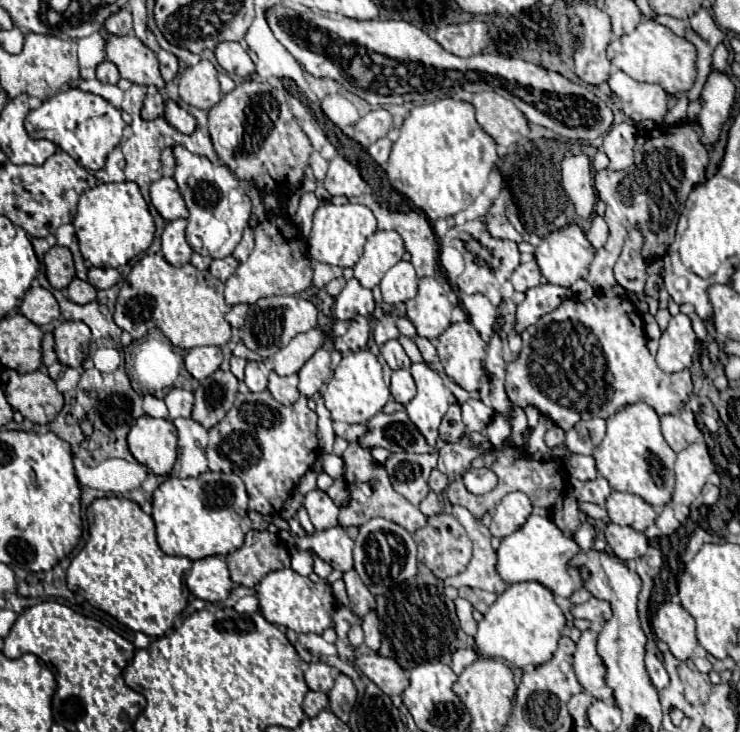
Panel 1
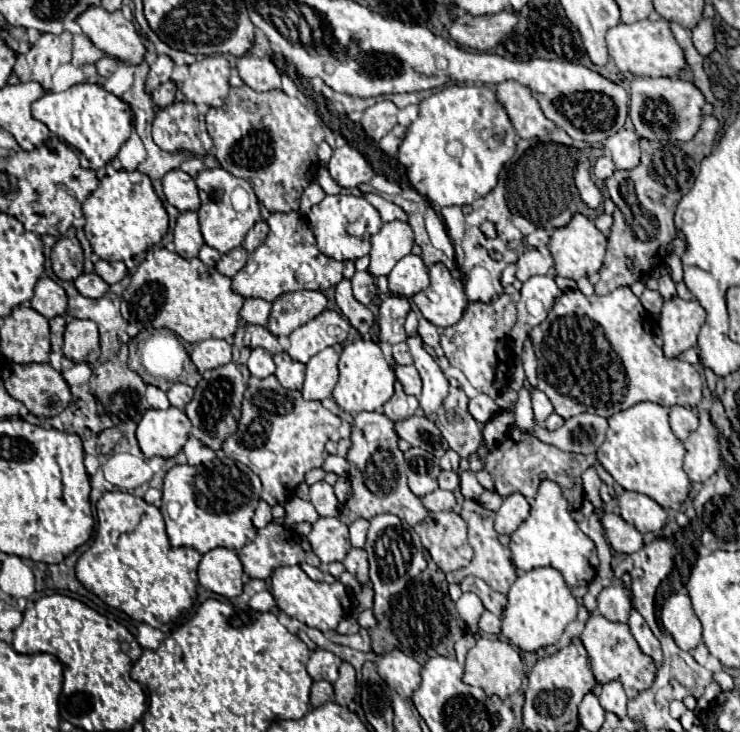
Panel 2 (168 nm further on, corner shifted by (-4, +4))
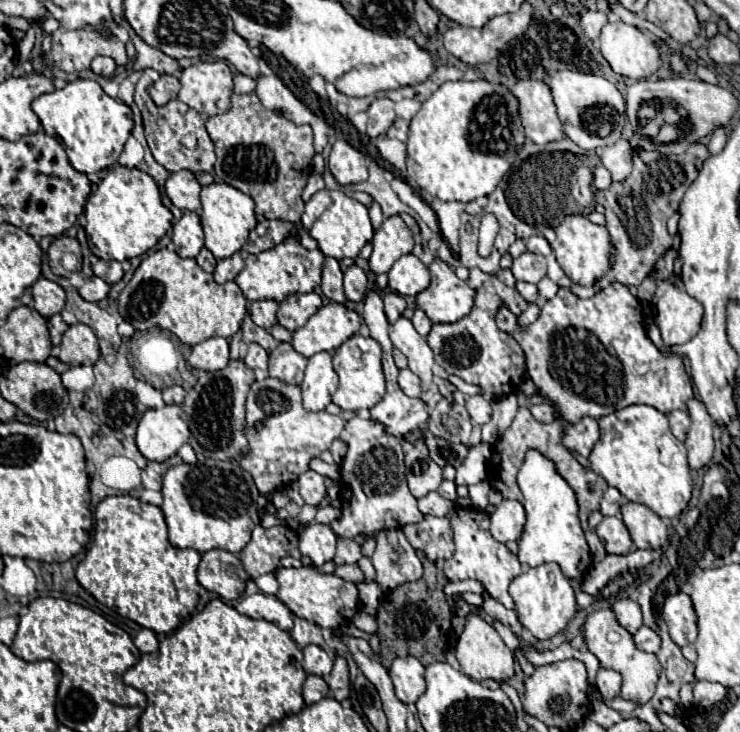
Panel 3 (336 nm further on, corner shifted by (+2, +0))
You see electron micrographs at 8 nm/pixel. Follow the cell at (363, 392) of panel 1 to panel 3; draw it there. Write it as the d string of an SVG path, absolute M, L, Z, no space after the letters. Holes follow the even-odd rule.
M353 335L333 353L333 365L339 375L339 389L333 395L333 403L347 411L371 409L385 395L385 377L381 369L381 345L371 337Z

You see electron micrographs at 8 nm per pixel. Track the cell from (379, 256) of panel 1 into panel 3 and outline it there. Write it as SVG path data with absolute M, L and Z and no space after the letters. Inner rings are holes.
M399 215L387 217L373 237L373 253L369 267L373 273L387 273L391 265L405 253L413 251L413 233Z

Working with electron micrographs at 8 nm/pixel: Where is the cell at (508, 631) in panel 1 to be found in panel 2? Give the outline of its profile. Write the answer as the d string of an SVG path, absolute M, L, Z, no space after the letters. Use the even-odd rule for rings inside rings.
M539 567L527 573L521 573L507 593L507 605L501 615L501 639L511 641L511 645L521 651L537 653L549 645L555 645L567 623L577 617L577 601L571 595L571 589L565 585L559 571L553 567Z

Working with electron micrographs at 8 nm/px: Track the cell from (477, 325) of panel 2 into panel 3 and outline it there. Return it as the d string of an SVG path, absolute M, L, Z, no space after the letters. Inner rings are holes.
M491 277L477 289L475 305L469 315L455 323L433 323L427 335L427 343L435 353L435 363L441 365L449 375L461 377L465 383L481 385L485 391L483 397L489 401L515 393L527 379L525 353L511 335L505 335L495 325L495 313L501 303L507 303L517 315L527 309L527 301L517 293L515 287L507 287L497 277Z

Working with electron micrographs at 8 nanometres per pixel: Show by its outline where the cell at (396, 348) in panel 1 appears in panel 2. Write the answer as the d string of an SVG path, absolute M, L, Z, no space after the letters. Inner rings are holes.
M397 343L393 345L393 359L397 365L411 365L411 353L409 353L409 345L407 343Z

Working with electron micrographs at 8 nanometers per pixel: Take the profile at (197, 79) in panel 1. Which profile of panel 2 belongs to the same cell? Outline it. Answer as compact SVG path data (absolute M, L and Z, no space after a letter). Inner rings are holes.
M223 55L203 57L189 67L189 79L181 85L187 101L221 107L229 93L229 63Z

